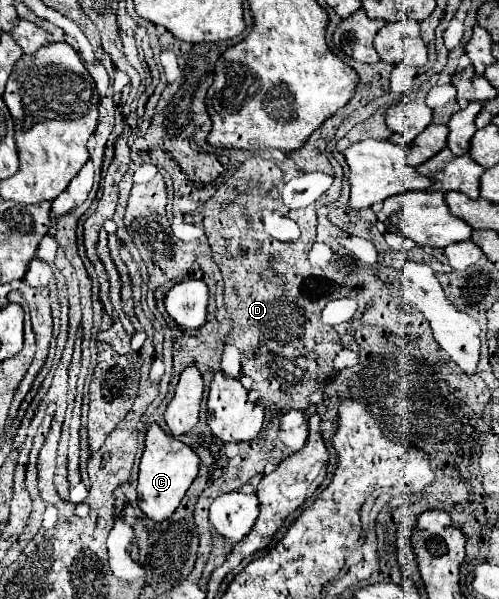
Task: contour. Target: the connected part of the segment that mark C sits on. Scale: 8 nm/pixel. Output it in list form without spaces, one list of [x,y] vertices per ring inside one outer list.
[[[151,423],[151,427],[147,429],[145,451],[143,451],[141,467],[139,467],[137,493],[139,493],[141,511],[153,521],[169,519],[173,515],[173,511],[179,507],[179,503],[181,503],[183,495],[187,493],[187,489],[191,487],[193,479],[197,477],[199,465],[201,465],[201,459],[191,447],[187,447],[177,437],[165,433],[159,423]]]

